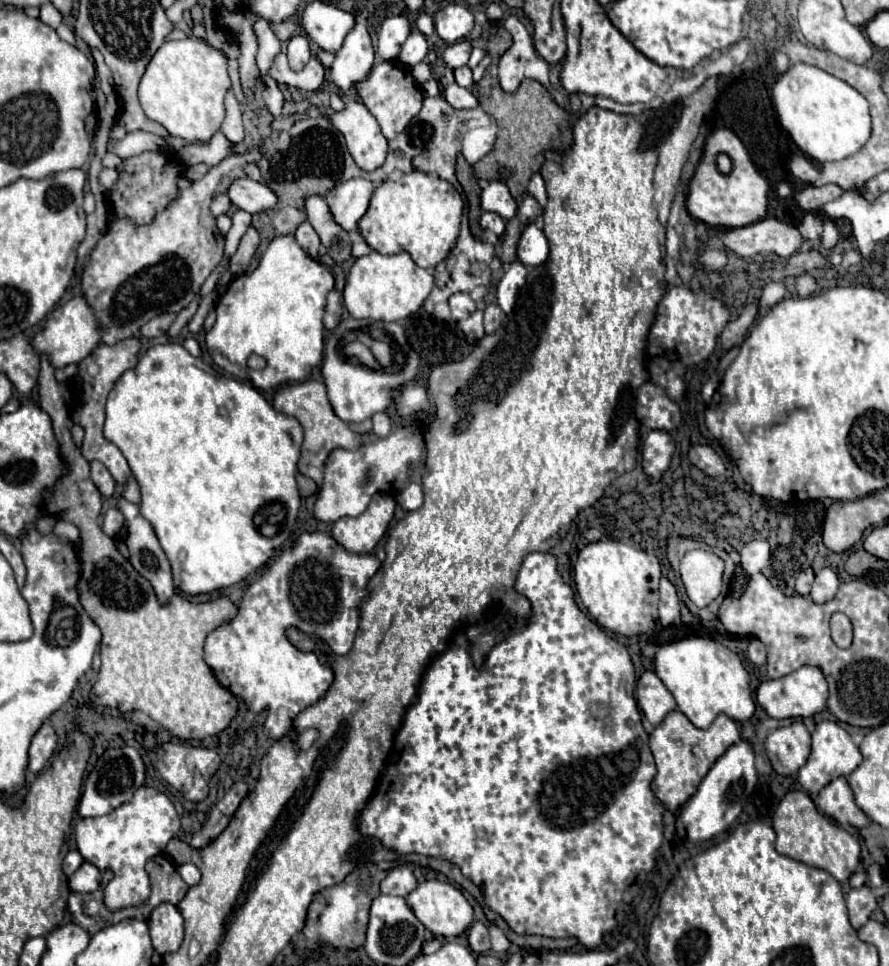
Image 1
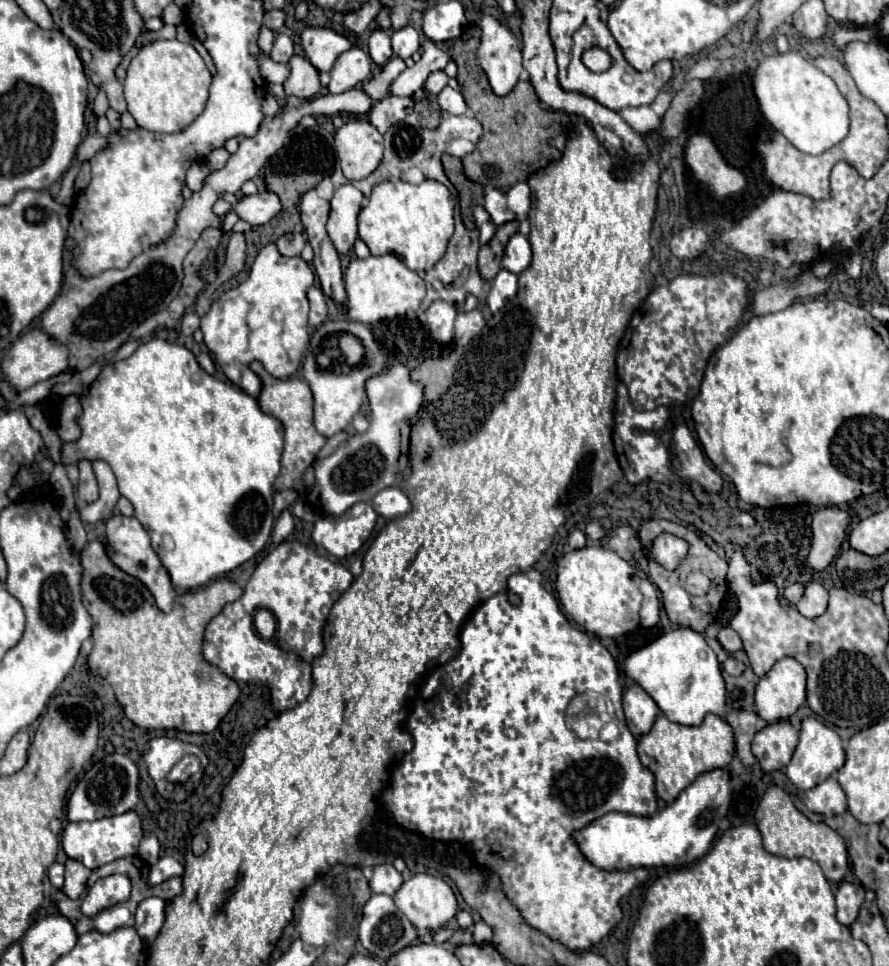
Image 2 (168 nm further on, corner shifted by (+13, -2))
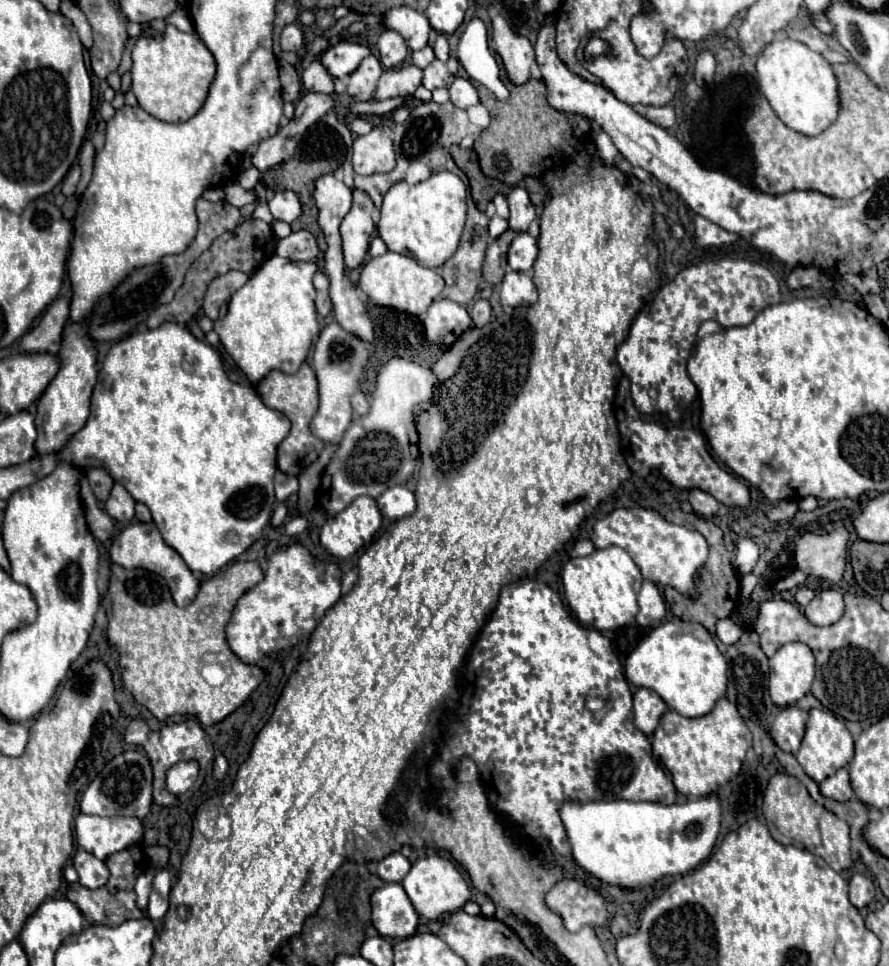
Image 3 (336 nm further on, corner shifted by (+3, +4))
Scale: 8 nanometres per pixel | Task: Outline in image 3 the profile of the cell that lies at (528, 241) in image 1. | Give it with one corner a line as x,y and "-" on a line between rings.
518,233
508,249
508,265
514,271
528,271
532,269
538,257
538,243
528,233

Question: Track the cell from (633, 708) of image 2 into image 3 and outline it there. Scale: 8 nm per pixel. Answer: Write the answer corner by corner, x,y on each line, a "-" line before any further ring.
638,689
634,693
634,725
644,733
652,735
662,713
666,711
666,703
650,689

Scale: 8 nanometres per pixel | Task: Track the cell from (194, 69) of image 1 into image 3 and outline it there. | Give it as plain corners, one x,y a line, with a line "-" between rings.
168,25
160,35
140,37
132,49
132,93
142,109
162,121
188,121
204,103
216,75
216,61
196,37

